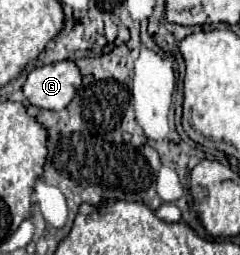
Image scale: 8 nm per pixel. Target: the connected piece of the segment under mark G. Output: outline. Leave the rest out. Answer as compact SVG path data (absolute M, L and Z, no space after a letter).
M56 62L50 66L34 68L22 92L28 104L42 108L42 110L62 110L74 98L78 86L82 84L82 76L74 62Z

